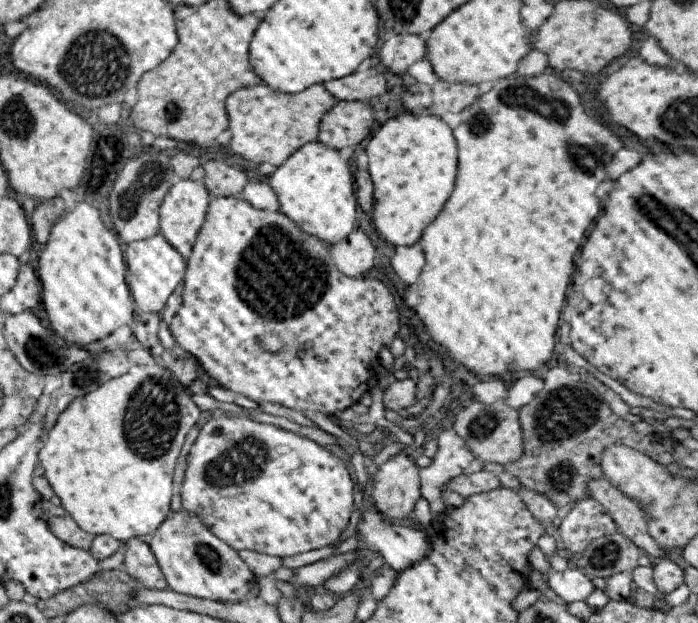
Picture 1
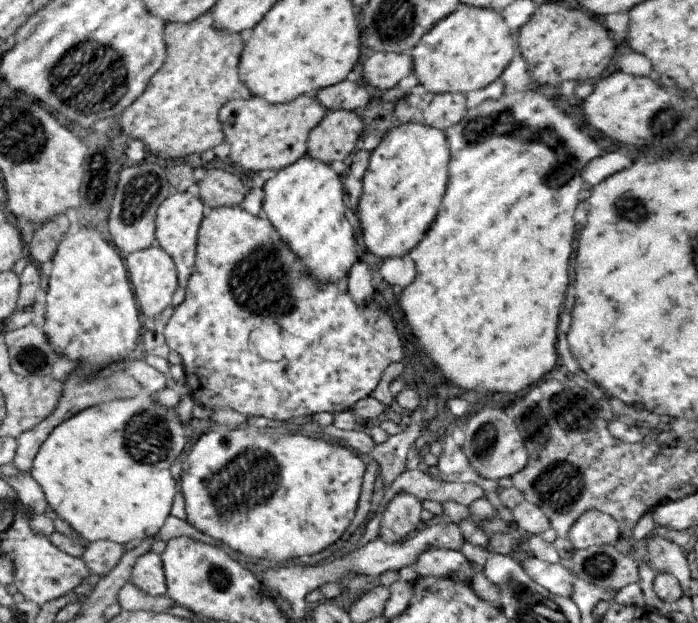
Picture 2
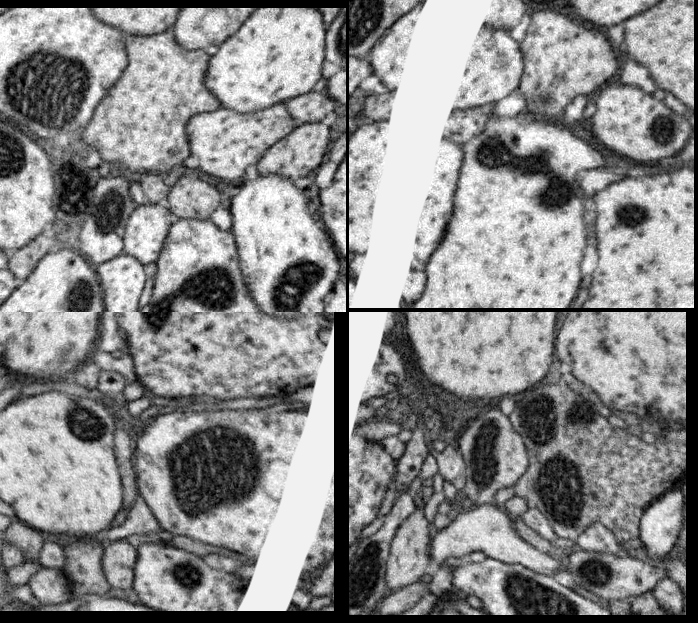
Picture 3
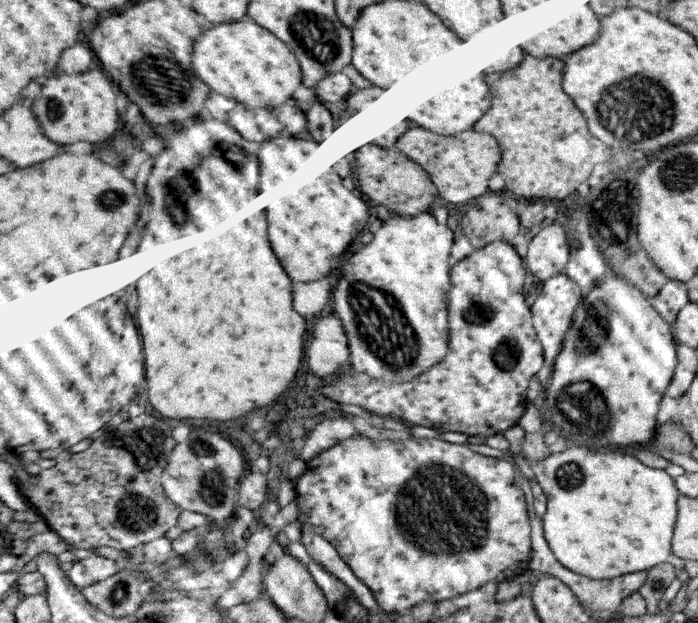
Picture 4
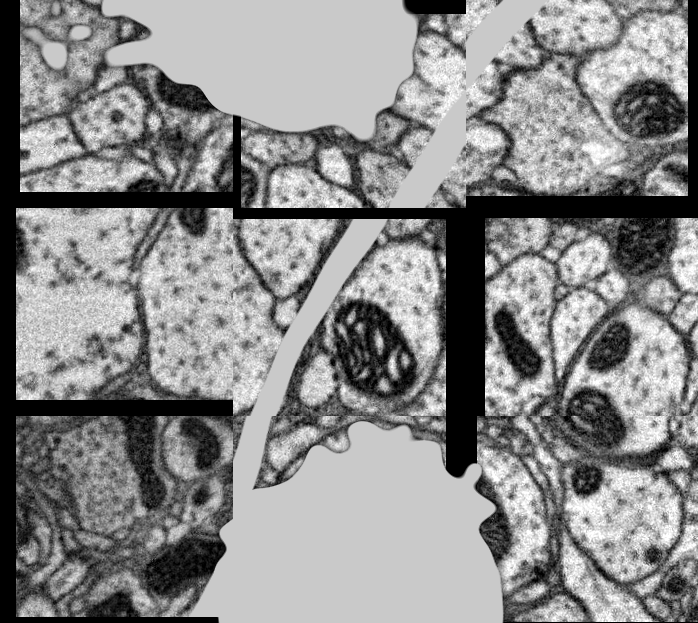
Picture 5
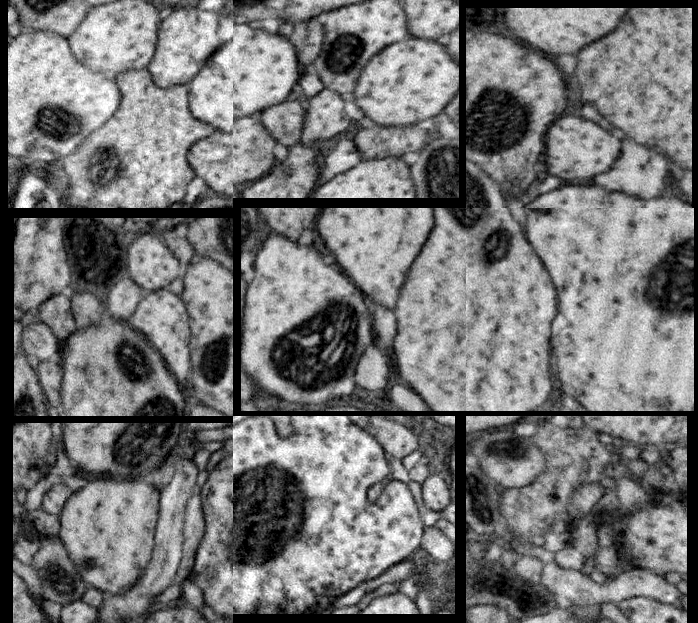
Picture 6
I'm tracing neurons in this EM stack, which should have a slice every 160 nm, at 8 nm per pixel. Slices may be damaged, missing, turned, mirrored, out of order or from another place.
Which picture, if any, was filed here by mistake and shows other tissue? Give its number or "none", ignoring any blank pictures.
none

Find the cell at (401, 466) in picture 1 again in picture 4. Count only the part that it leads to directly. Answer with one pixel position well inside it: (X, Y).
(288, 585)

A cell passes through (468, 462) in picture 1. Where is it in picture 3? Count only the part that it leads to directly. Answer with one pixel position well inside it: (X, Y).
(451, 465)

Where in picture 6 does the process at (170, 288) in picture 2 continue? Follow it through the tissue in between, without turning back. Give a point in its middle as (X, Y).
(162, 318)

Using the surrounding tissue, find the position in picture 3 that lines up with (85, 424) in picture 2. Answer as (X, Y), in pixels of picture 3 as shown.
(26, 395)

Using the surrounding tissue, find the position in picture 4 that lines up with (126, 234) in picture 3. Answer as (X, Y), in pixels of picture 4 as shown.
(554, 244)

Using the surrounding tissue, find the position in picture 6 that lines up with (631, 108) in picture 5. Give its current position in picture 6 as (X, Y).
(76, 113)

